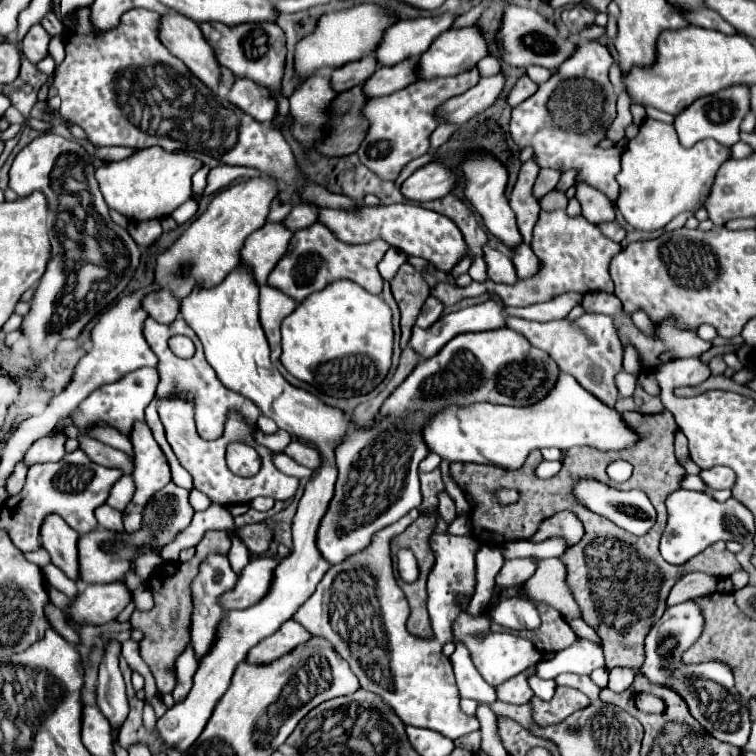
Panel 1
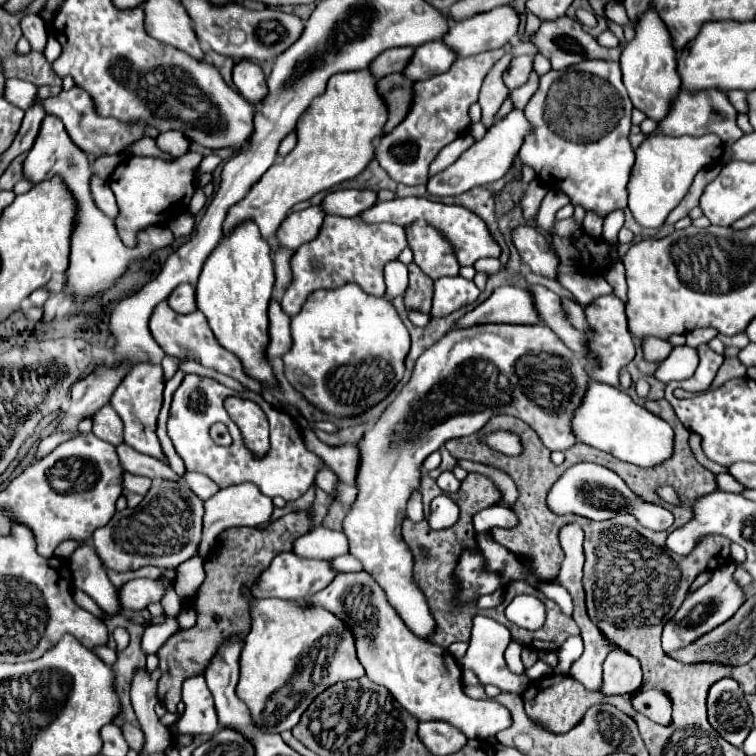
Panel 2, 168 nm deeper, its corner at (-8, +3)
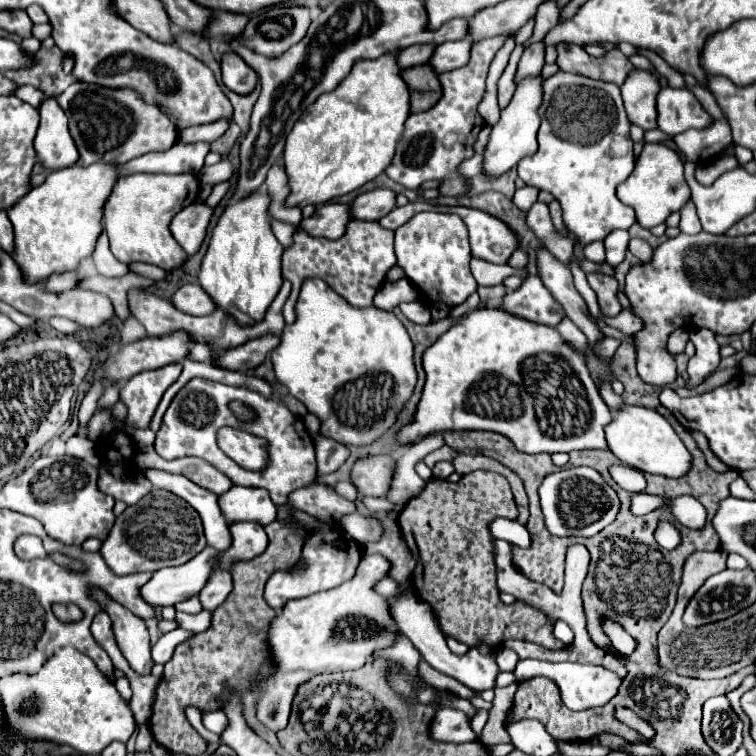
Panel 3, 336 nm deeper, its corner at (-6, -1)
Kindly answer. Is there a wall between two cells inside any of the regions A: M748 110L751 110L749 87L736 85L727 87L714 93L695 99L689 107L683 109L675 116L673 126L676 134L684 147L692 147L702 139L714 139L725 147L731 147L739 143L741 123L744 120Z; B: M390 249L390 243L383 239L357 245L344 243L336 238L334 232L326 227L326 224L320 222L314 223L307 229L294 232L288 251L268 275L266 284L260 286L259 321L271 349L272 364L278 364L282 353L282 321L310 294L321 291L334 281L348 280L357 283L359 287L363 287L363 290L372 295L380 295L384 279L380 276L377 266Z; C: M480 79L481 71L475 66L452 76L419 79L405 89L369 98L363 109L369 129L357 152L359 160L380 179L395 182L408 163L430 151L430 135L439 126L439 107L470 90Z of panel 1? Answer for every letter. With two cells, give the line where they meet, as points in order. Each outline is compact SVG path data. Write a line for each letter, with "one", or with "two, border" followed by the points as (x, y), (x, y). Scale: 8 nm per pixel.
A: one
B: two, border (265, 284), (279, 289), (297, 303)
C: one

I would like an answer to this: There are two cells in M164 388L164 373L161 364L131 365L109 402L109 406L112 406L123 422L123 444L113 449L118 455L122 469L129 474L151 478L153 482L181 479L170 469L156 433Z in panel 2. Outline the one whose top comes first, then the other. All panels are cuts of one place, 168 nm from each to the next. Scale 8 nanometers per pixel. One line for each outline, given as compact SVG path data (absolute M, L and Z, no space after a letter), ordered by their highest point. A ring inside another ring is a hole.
M161 364L131 365L109 402L109 406L112 406L112 409L122 419L123 443L161 462L167 462L167 458L160 445L156 429L157 418L163 404L164 388L164 373Z
M126 443L115 446L113 450L118 455L122 469L129 474L151 478L153 482L181 479L170 469L167 462L161 462L153 456L142 454Z

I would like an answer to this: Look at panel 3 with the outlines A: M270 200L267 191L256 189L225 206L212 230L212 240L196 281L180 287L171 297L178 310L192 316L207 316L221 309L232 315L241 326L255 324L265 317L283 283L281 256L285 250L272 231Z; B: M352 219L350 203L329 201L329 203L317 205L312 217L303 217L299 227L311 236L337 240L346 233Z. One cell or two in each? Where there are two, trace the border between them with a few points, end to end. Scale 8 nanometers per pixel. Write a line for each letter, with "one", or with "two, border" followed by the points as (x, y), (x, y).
A: two, border (195, 281), (199, 283), (217, 308)
B: one

